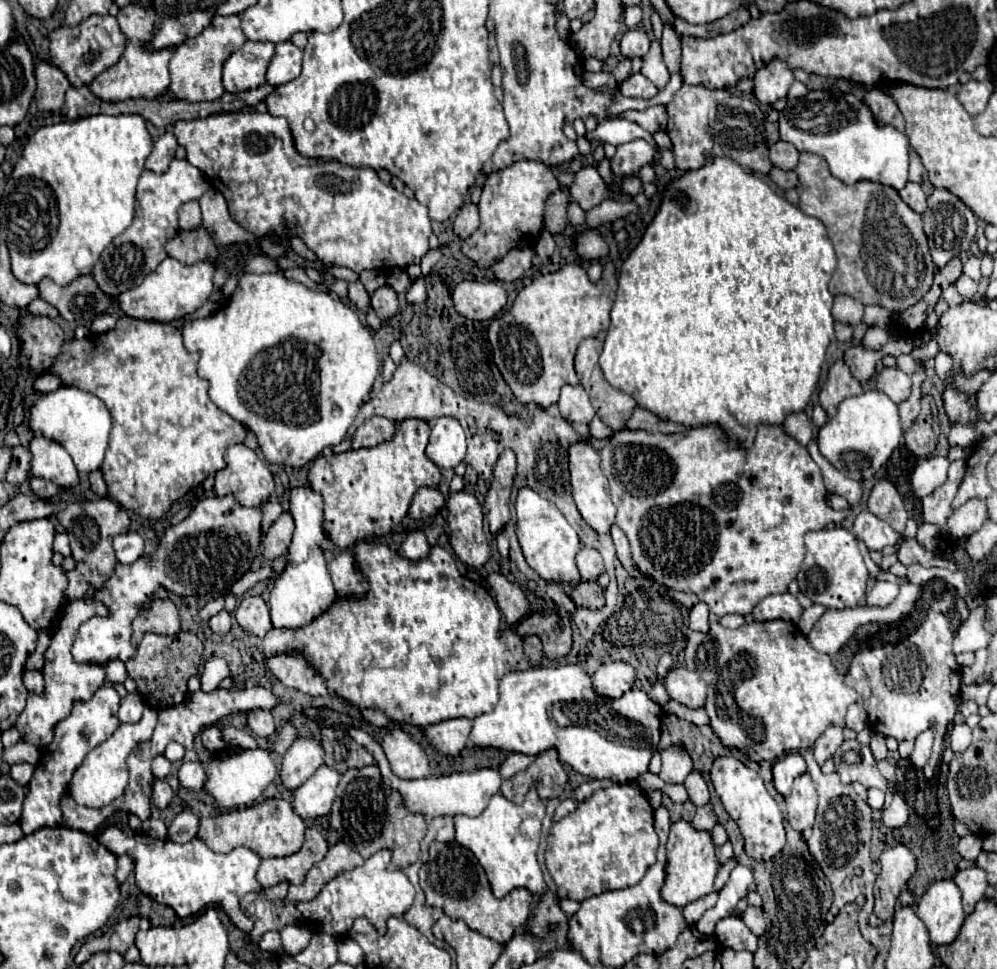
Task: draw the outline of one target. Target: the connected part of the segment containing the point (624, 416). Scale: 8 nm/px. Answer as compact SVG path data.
M589 337L579 343L577 355L575 355L575 371L583 385L583 389L589 393L593 407L597 409L597 415L605 425L609 425L613 431L621 431L631 417L631 411L637 407L635 399L615 387L611 387L603 371L597 363L601 355L603 341Z

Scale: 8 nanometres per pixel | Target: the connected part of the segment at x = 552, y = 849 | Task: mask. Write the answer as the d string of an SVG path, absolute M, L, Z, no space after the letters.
M613 785L593 793L571 815L551 827L545 863L559 887L559 899L585 901L603 891L639 883L655 863L657 845L653 809L643 791L633 785Z

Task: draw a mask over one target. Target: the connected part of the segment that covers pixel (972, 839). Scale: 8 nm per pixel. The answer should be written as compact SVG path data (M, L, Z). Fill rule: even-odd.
M969 833L969 835L965 835L965 837L961 837L961 841L959 841L959 845L957 845L957 851L961 853L961 857L963 859L977 859L977 855L981 853L981 837L979 835L973 835L973 833Z

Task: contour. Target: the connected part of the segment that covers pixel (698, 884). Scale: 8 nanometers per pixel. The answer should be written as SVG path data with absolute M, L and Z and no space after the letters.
M679 821L671 825L667 841L667 865L665 865L665 883L661 887L661 897L675 907L685 907L713 891L713 879L717 875L717 857L707 831L695 831L691 823Z

